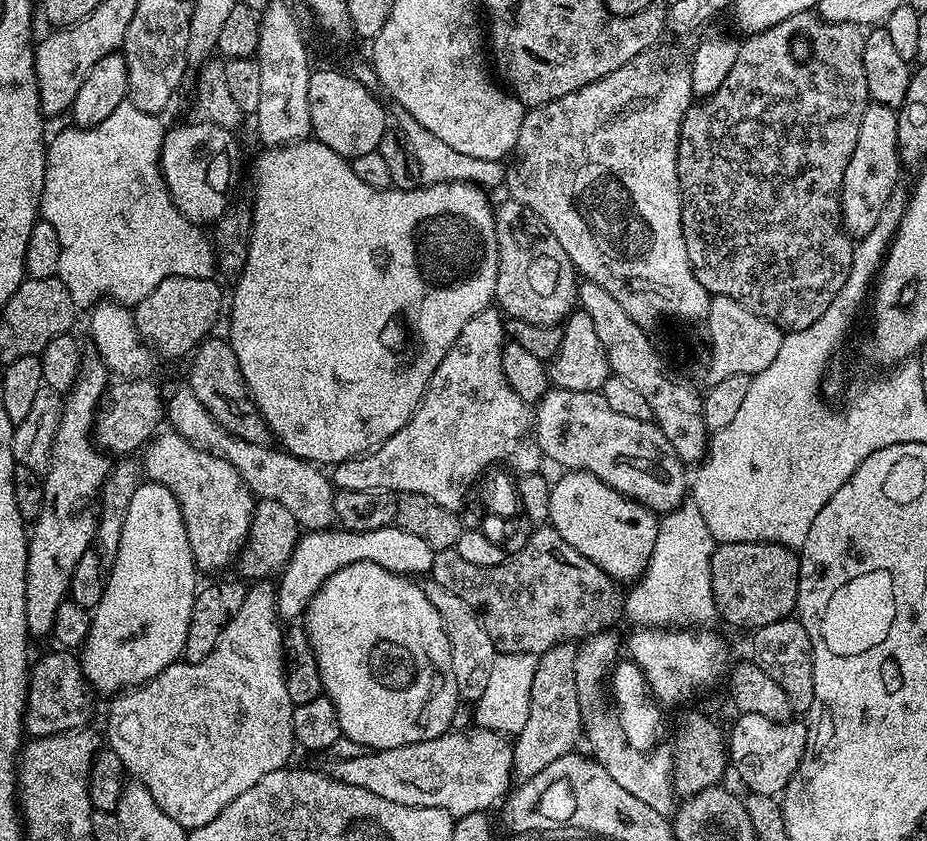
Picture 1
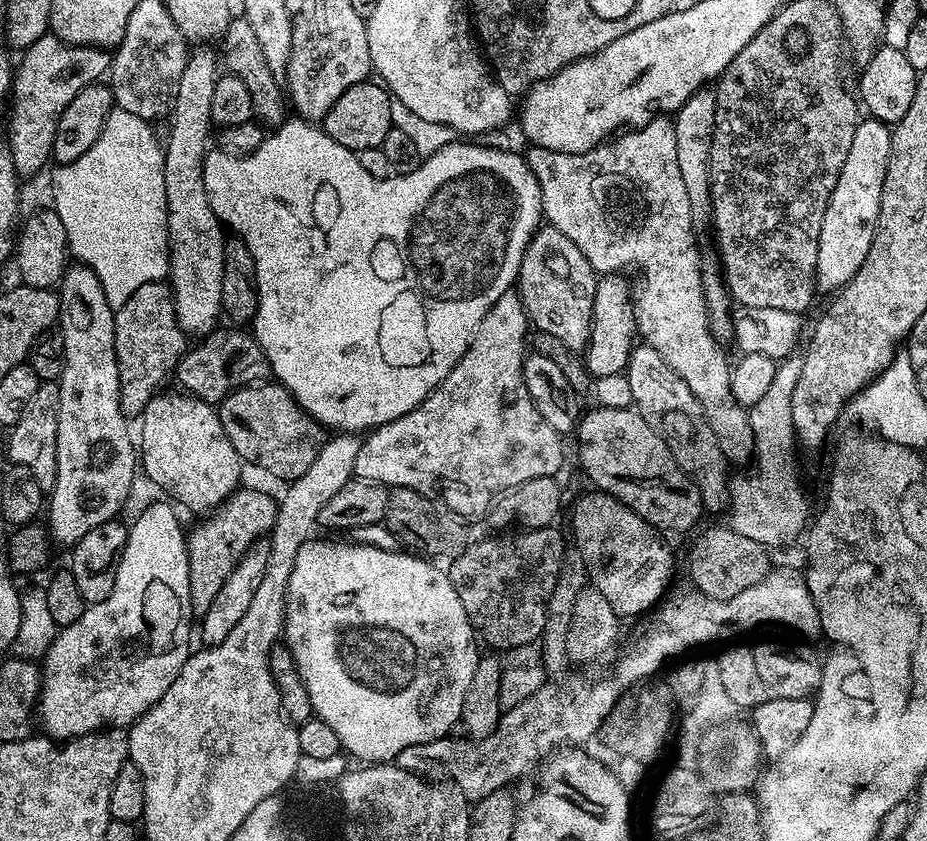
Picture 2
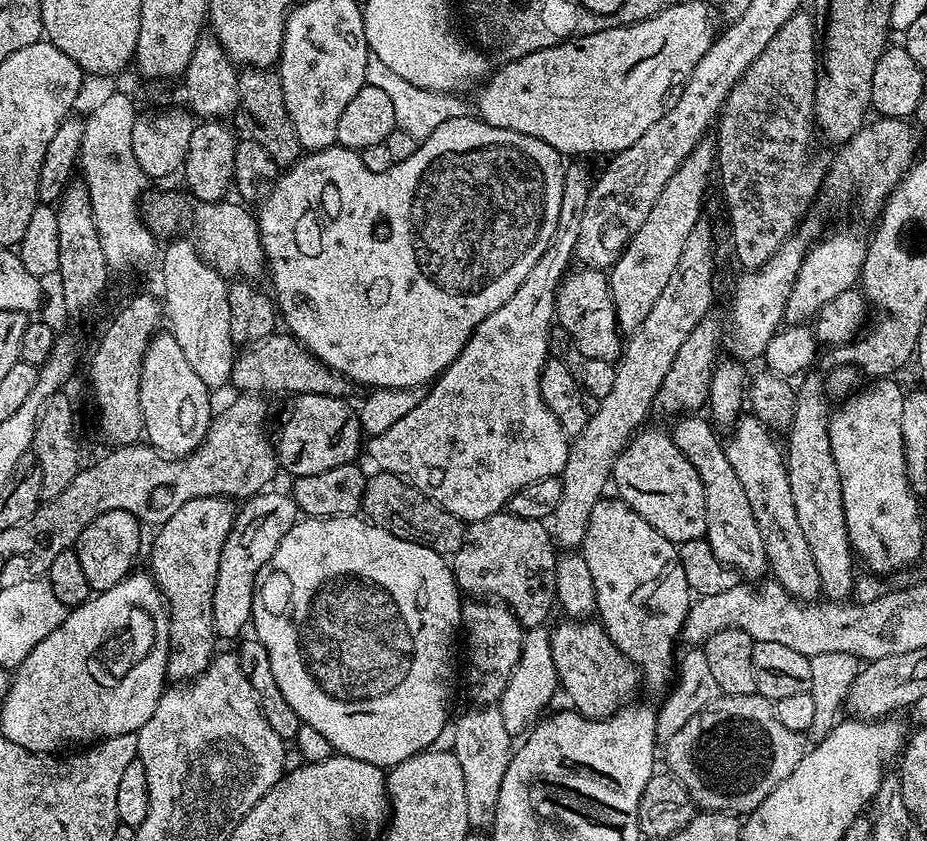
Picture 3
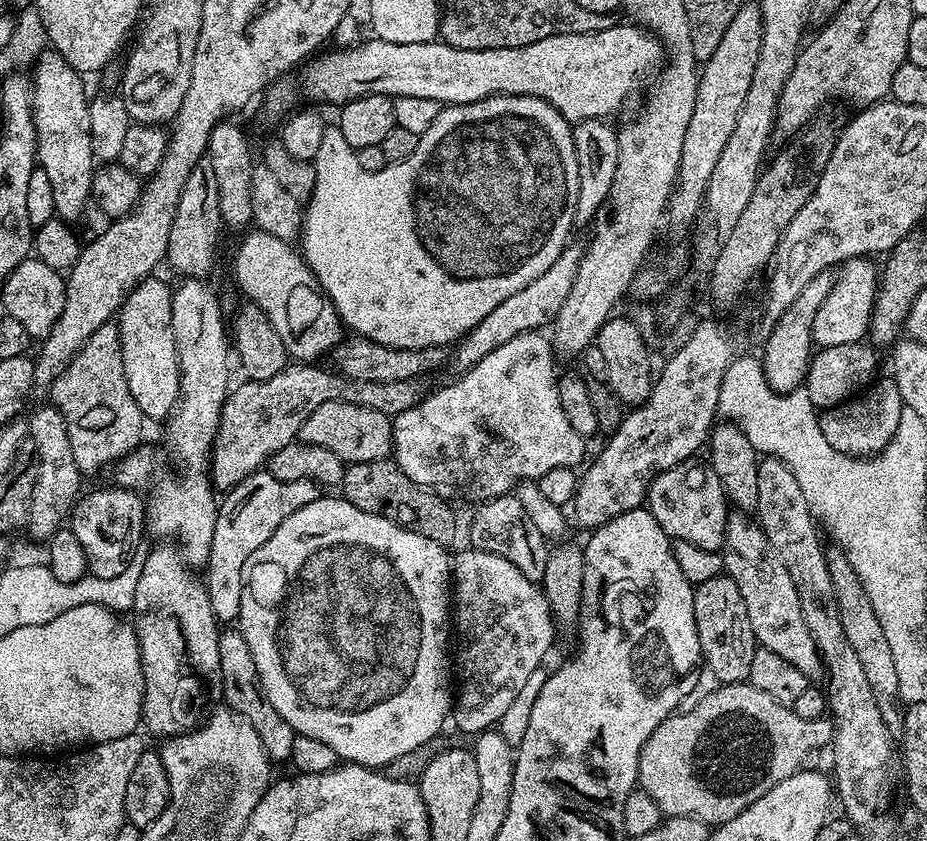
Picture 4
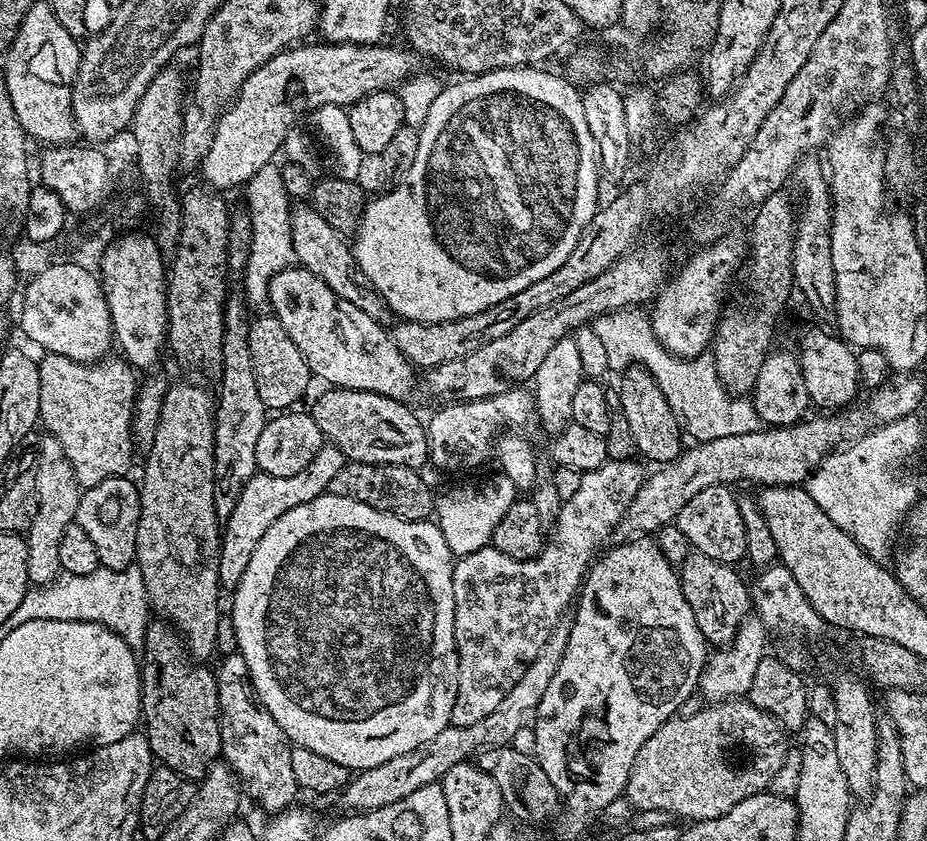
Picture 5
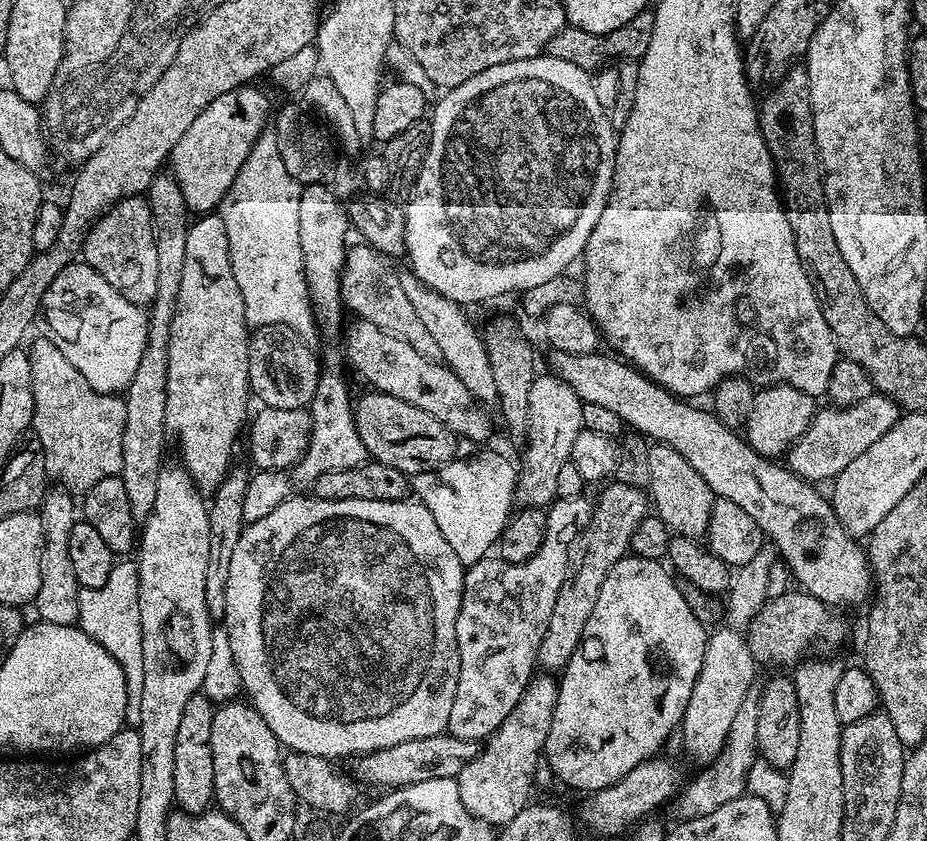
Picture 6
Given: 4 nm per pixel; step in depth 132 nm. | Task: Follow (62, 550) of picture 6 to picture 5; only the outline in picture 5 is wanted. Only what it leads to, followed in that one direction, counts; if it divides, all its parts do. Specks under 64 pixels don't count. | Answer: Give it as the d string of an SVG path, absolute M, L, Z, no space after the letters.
M41 435L40 445L34 449L36 458L36 513L30 522L24 541L28 547L26 566L28 578L33 585L48 584L61 575L58 562L58 545L66 526L76 519L78 502L80 501L81 486L76 480L74 466L70 466L70 458L66 458L66 450L58 438Z

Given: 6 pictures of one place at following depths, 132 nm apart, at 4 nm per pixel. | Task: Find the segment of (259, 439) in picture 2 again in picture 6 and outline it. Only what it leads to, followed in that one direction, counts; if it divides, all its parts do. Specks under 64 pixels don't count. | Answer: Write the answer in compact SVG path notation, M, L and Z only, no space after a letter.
M368 390L364 397L354 404L354 422L358 430L358 438L362 438L365 453L375 463L394 466L394 470L402 470L411 478L441 468L451 460L457 459L456 443L458 437L434 414L426 414L426 410L418 410L418 406L410 406L410 402L402 402L402 398L394 398L385 392Z

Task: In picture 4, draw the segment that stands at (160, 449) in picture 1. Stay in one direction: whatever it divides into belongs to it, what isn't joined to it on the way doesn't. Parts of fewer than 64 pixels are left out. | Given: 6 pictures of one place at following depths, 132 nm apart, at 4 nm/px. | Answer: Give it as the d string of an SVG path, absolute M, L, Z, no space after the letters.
M147 278L129 293L118 313L122 366L126 386L134 394L140 413L149 421L167 421L180 402L180 363L172 325L172 293L160 280Z

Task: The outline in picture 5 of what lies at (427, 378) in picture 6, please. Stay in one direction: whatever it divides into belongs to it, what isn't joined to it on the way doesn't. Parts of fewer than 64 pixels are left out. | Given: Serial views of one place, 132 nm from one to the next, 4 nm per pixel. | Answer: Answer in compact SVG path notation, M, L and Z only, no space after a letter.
M293 266L274 274L268 287L268 304L271 311L282 322L282 330L290 334L290 342L298 346L302 358L306 358L306 366L311 370L317 381L325 380L325 385L334 388L349 388L382 394L386 398L407 401L408 395L416 388L417 369L405 358L402 350L398 350L392 341L391 331L385 325L379 324L366 310L358 310L354 302L346 302L322 278L318 278L310 270Z

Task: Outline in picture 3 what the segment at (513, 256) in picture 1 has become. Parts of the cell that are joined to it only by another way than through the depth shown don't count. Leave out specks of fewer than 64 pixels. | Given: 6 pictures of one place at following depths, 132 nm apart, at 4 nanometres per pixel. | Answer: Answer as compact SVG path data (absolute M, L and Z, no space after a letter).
M580 266L565 275L556 290L555 319L559 327L564 328L566 334L570 334L570 338L574 338L585 360L598 358L619 361L622 355L622 333L620 323L616 321L612 285L609 277L601 269Z

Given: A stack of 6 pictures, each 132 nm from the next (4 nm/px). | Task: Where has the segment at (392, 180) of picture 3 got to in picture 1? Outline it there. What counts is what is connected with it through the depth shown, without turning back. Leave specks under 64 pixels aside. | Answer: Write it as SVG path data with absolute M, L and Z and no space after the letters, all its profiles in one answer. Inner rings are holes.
M207 122L200 124L180 124L177 128L169 127L164 134L164 145L160 151L160 172L164 175L164 185L178 206L181 214L193 222L201 222L209 216L215 222L221 212L228 207L228 187L232 184L232 159L236 156L236 144L232 141L233 133L226 128L219 128ZM315 138L295 140L292 144L281 144L278 148L268 148L257 158L256 200L253 199L251 201L252 241L246 258L246 266L235 281L235 284L237 283L236 289L230 292L230 312L232 308L232 317L228 320L228 333L226 333L226 336L232 345L234 354L238 358L238 366L242 370L244 382L248 386L248 395L260 407L260 413L264 415L264 420L274 433L275 439L277 436L281 440L279 443L282 445L283 451L290 452L293 456L298 457L300 460L306 460L310 464L335 466L341 464L343 460L354 460L357 456L363 456L371 452L379 444L386 442L386 438L390 438L398 430L402 430L402 426L406 426L410 422L414 410L422 402L424 391L428 389L430 378L434 378L434 370L438 370L438 362L442 362L442 358L450 350L450 346L454 346L454 338L458 338L462 326L466 326L466 322L470 322L470 318L474 318L474 314L478 314L482 309L489 307L493 303L496 294L496 278L498 276L498 246L496 245L496 213L493 201L488 201L488 196L489 193L481 188L479 184L466 180L452 180L448 184L430 184L419 188L411 188L410 190L394 187L377 190L374 186L366 186L366 182L361 182L358 179L358 174L354 174L349 161L345 160L343 156L334 154L334 150L330 150L330 146L326 146L322 141Z

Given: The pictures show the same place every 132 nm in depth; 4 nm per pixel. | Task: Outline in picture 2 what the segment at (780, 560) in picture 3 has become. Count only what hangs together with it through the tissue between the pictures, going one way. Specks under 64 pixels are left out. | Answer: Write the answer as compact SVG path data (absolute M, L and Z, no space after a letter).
M658 115L649 124L644 124L640 128L621 131L605 140L604 143L599 144L597 148L591 148L589 152L555 152L535 146L529 147L527 150L529 151L526 152L528 165L532 173L538 178L538 186L542 194L543 219L551 227L558 229L562 234L566 234L566 238L570 238L570 242L574 242L574 246L578 246L578 250L582 250L582 254L586 254L590 266L598 274L636 272L636 285L631 285L630 295L632 297L632 309L636 315L636 330L639 339L643 343L649 344L654 350L658 350L658 354L662 354L662 358L666 358L670 370L674 370L674 374L678 374L678 378L682 378L682 382L686 382L686 386L690 386L690 394L694 394L694 398L698 398L698 406L702 406L702 414L706 414L706 422L710 422L710 430L714 430L714 438L718 438L718 446L722 446L726 459L733 465L744 464L747 460L749 463L756 450L754 430L750 426L749 409L742 407L734 398L730 360L724 357L724 352L720 349L721 341L712 333L708 321L706 298L703 296L702 263L700 264L700 252L696 249L696 232L692 229L694 211L690 206L690 198L686 194L686 186L682 183L682 170L678 170L678 146L676 145L673 121L667 115Z

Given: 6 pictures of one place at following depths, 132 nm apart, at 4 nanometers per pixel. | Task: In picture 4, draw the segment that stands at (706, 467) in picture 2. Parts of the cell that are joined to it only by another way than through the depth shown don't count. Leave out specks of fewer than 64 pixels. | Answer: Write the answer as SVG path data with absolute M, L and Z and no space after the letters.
M737 510L729 511L722 555L724 572L738 582L738 590L746 602L746 614L750 614L750 626L756 635L757 645L774 650L774 654L798 666L809 681L819 681L816 679L825 675L824 662L810 630L806 630L806 618L802 618L802 606L798 606L794 582L790 574L786 574L786 566L782 566L776 552L769 546L766 534L751 515Z

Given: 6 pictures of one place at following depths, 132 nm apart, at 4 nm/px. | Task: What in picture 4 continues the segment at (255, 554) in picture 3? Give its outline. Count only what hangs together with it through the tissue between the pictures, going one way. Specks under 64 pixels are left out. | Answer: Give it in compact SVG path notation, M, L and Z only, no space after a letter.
M266 470L250 473L244 481L227 489L228 496L219 501L214 522L214 538L210 544L210 558L202 579L204 588L210 598L210 610L214 610L217 621L239 621L242 606L242 590L244 589L244 570L250 562L250 554L294 514L302 506L320 499L321 485L313 480L298 482L282 482L282 478L274 478Z

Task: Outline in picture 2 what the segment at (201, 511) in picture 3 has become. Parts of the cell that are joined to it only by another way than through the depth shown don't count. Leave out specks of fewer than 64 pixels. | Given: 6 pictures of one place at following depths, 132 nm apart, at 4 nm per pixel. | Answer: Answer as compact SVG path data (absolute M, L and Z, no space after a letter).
M241 486L225 497L193 532L186 536L188 554L190 602L192 611L197 617L206 614L218 594L222 590L222 582L230 578L234 566L245 556L248 549L261 538L267 537L276 521L277 501L272 500L268 492L260 488Z

